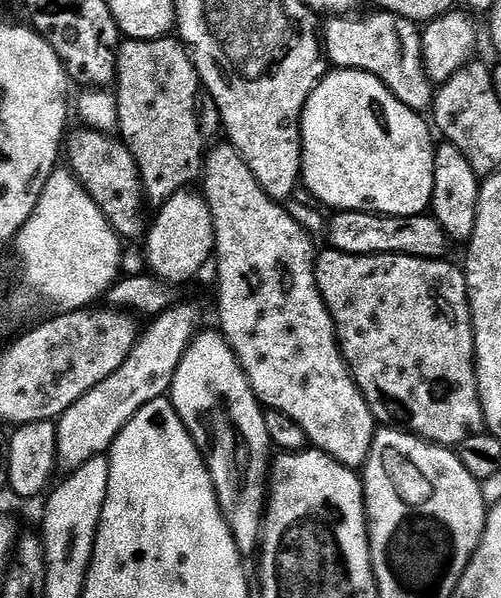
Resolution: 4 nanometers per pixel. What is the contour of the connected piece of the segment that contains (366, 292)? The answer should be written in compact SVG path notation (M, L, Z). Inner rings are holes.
M326 249L323 255L321 252L314 260L314 276L324 297L324 305L334 322L338 346L350 366L350 373L354 376L360 393L368 401L370 411L379 424L409 431L411 435L419 435L422 439L429 439L431 443L440 443L451 449L457 448L458 443L465 438L484 431L478 374L474 368L474 330L470 316L470 298L466 288L466 276L461 266L453 267L446 259L425 259L411 255L349 255L343 251Z

